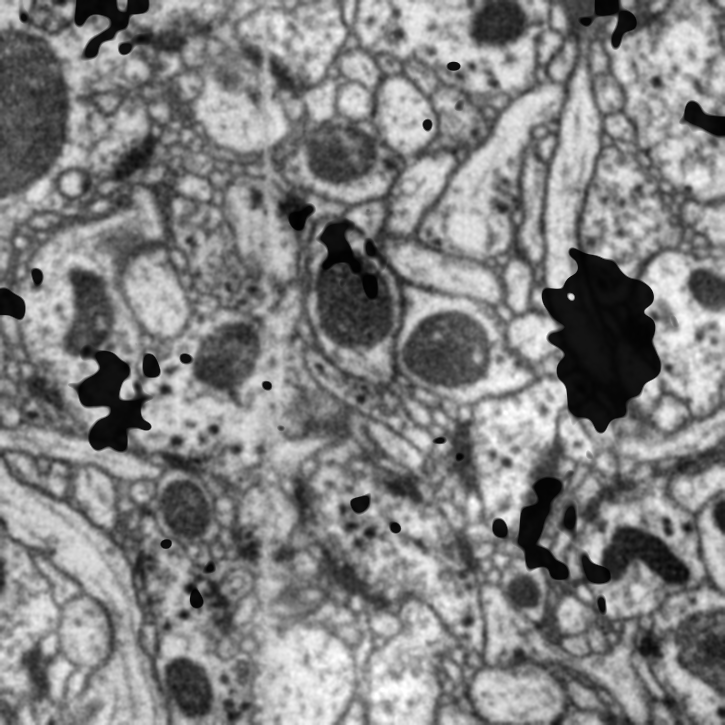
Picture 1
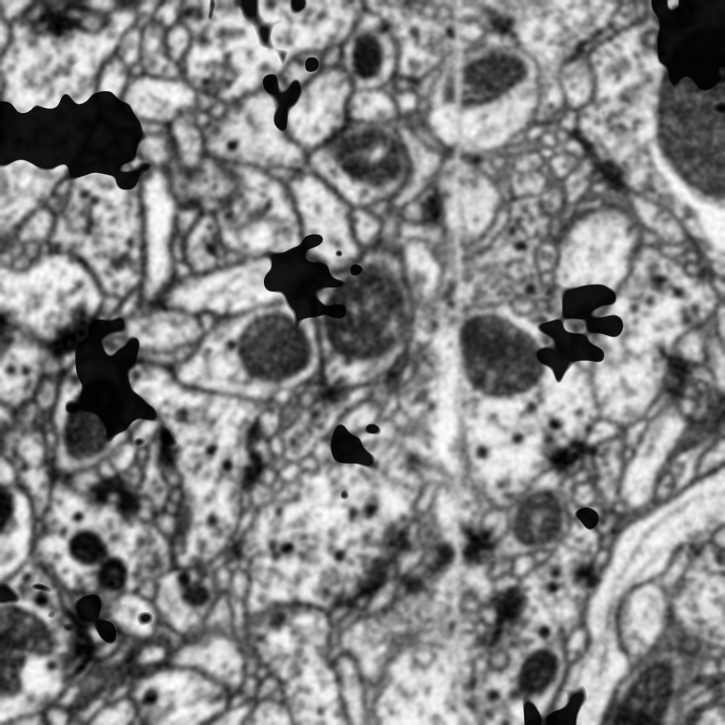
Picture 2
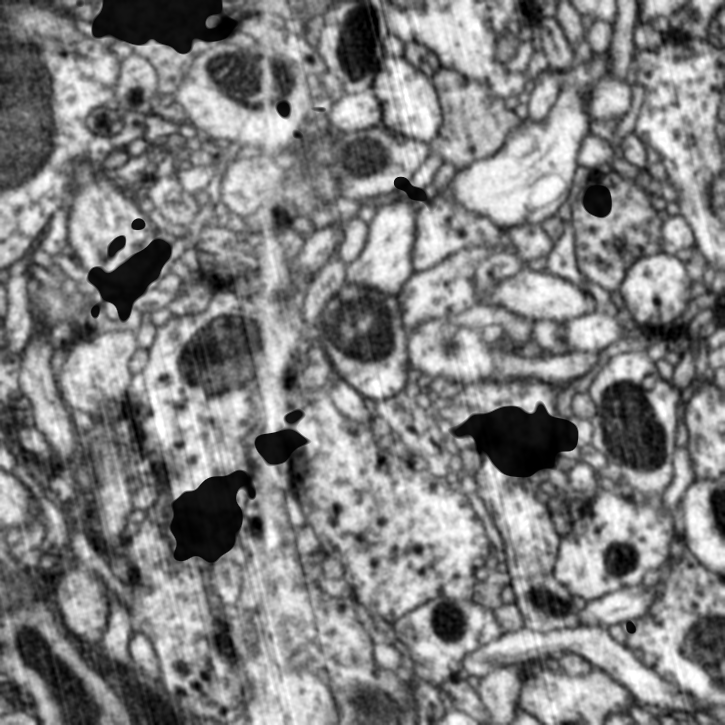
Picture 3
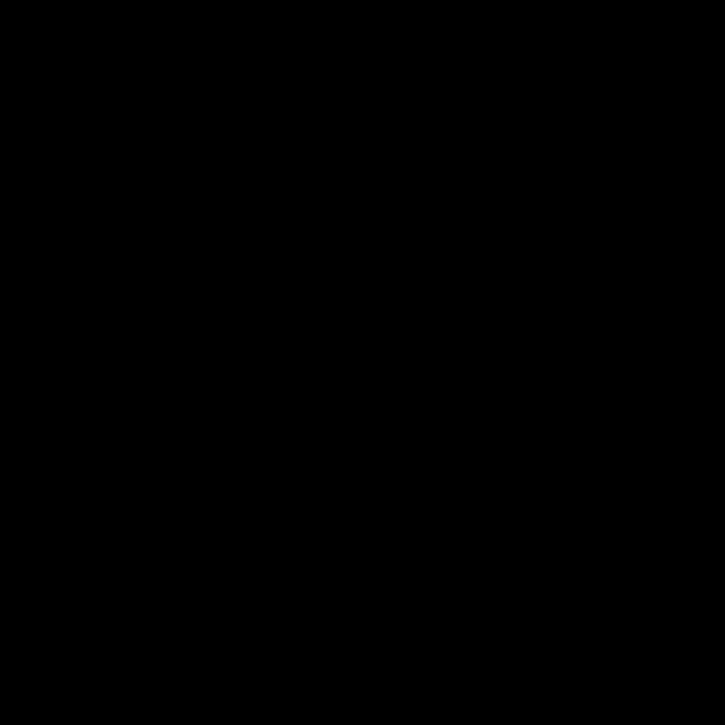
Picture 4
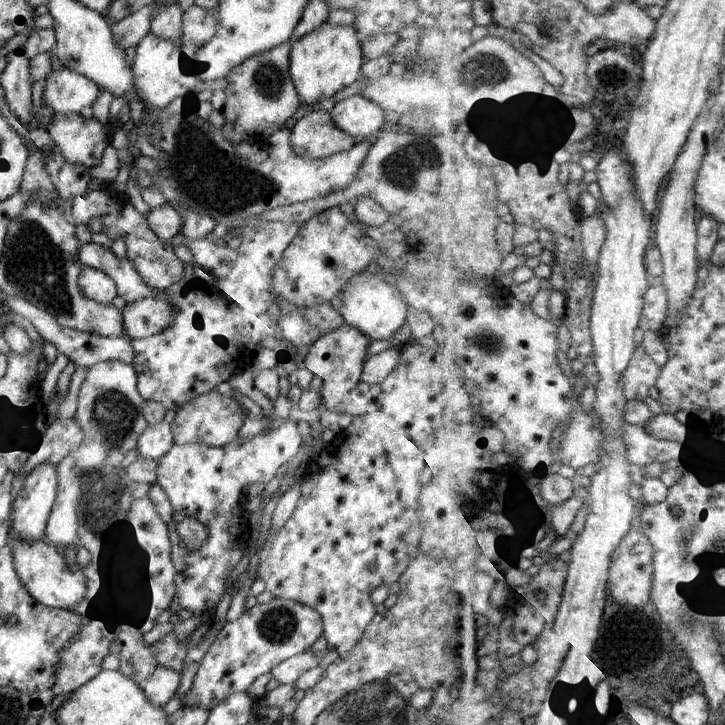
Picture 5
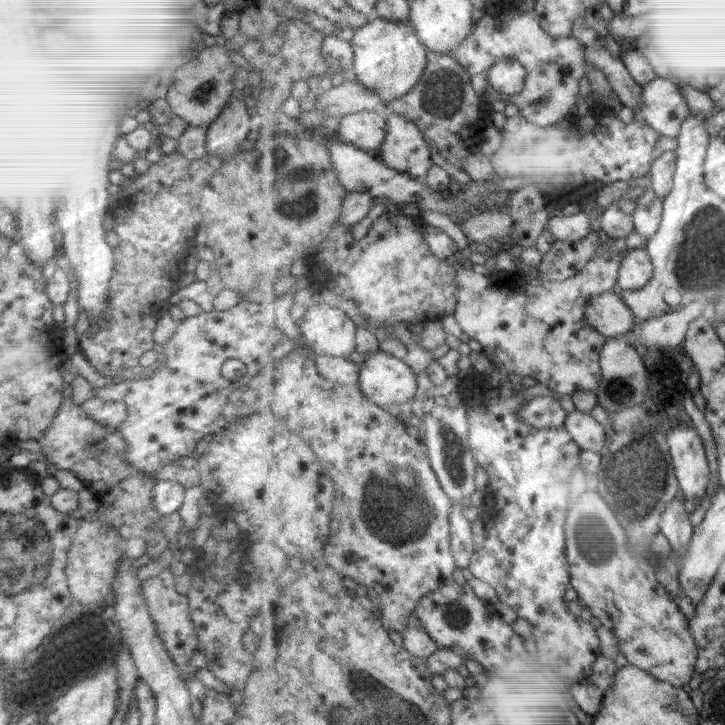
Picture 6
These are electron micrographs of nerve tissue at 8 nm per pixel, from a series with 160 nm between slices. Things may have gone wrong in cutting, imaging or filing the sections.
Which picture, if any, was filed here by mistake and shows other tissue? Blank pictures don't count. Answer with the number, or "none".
none

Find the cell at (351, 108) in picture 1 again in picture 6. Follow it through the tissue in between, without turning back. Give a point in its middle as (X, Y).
(366, 130)

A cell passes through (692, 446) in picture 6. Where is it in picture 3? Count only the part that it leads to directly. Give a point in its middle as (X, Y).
(719, 531)

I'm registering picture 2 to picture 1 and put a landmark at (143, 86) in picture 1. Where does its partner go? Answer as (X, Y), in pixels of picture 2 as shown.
(581, 86)

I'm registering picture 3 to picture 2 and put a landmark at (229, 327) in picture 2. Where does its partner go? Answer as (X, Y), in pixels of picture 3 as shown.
(495, 327)

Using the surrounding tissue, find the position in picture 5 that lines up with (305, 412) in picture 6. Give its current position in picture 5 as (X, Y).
(409, 403)

